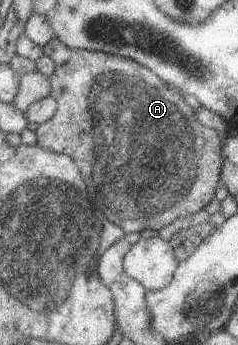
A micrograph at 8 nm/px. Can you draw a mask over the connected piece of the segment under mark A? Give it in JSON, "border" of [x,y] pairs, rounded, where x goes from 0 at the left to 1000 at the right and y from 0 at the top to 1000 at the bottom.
{"border":[[[223,107],[197,130],[189,130],[185,154],[223,174],[235,186],[235,203],[210,223],[214,272],[231,281],[244,299],[239,330],[206,354],[181,357],[160,368],[151,391],[160,400],[160,420],[214,432],[239,446],[290,449],[361,519],[366,542],[378,557],[382,583],[395,600],[408,600],[433,623],[450,623],[445,635],[466,649],[492,652],[508,661],[521,678],[550,672],[588,672],[601,664],[664,664],[697,652],[710,641],[735,635],[769,635],[786,623],[811,623],[870,597],[870,588],[899,577],[903,548],[916,542],[916,522],[924,519],[920,490],[929,487],[929,420],[933,388],[895,374],[878,374],[840,362],[824,348],[815,316],[769,290],[761,272],[739,261],[702,258],[693,241],[668,232],[668,223],[634,209],[618,194],[597,194],[592,186],[567,183],[563,174],[538,168],[508,168],[471,157],[433,162],[424,151],[391,151],[378,145],[311,142],[282,136],[282,125],[265,125],[256,113]]]}

